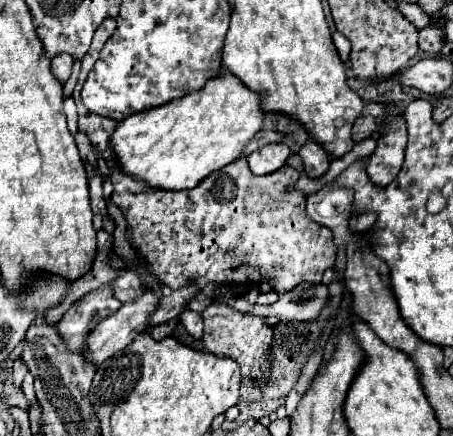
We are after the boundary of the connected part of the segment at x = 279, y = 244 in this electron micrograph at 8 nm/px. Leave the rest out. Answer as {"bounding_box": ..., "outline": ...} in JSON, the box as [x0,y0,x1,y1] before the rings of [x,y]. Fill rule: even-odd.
{"bounding_box":[73,20,335,292],"outline":[[[105,20],[97,28],[91,48],[83,56],[73,100],[79,112],[79,132],[89,138],[107,162],[109,180],[113,182],[111,200],[121,208],[133,242],[149,264],[149,272],[171,288],[183,286],[187,280],[197,282],[201,288],[207,282],[259,284],[271,276],[275,292],[285,292],[301,282],[321,282],[323,272],[333,268],[335,262],[333,234],[329,228],[309,220],[303,192],[283,192],[285,186],[297,182],[299,174],[295,168],[283,166],[273,174],[255,176],[245,158],[239,158],[203,178],[193,190],[173,192],[149,188],[149,184],[125,174],[121,166],[117,166],[119,162],[111,146],[111,134],[117,130],[117,122],[91,114],[79,98],[87,74],[113,30],[115,20]]]}

